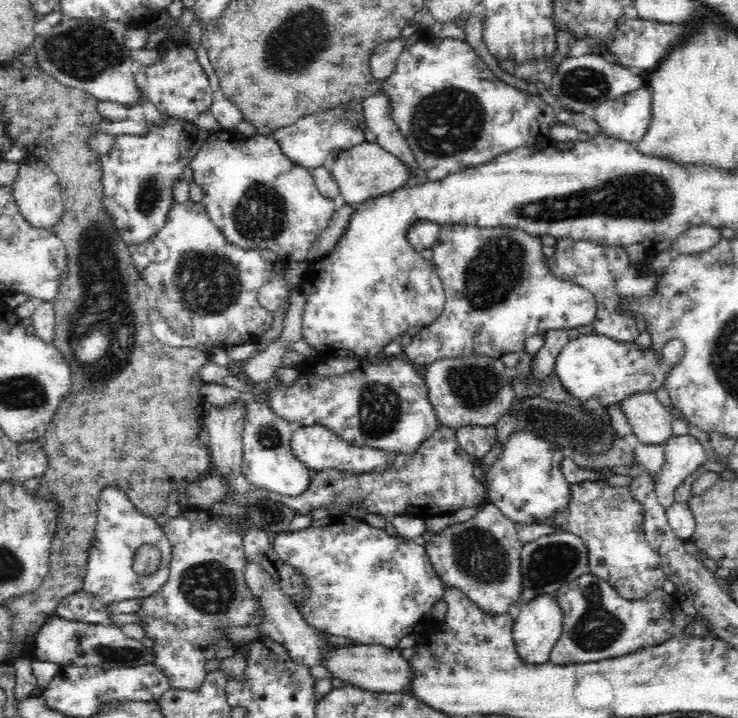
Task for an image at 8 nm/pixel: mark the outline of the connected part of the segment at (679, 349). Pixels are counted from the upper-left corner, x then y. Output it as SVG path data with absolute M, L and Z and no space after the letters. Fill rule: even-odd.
M590 333L574 337L562 348L557 356L554 371L562 381L565 392L571 396L580 399L580 401L596 398L601 405L608 406L617 404L624 397L632 396L632 394L655 392L661 386L665 387L668 374L684 355L685 346L683 340L680 339L666 341L661 350L656 350L652 344L643 347L638 345L637 341L617 341L609 336Z

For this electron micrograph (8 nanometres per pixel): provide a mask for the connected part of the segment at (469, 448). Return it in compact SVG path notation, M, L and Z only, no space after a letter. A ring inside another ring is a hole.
M495 425L458 428L456 441L468 455L481 461L497 442L497 428Z

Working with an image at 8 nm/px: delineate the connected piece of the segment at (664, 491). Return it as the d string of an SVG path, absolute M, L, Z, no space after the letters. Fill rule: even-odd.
M673 434L666 439L663 447L665 463L654 476L655 493L660 505L668 508L675 502L676 488L707 459L704 446L690 434L682 436Z

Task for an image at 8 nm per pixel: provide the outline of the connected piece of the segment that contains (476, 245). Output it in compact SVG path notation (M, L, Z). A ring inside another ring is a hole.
M442 225L438 240L431 248L434 252L431 263L443 282L445 307L434 322L412 336L411 342L403 348L408 360L413 360L416 364L429 365L435 360L466 356L467 353L491 357L501 357L508 352L520 354L529 336L590 324L598 308L594 295L582 285L554 275L549 267L548 258L542 254L542 248L544 246L538 235L506 225Z

